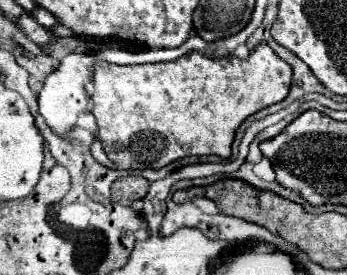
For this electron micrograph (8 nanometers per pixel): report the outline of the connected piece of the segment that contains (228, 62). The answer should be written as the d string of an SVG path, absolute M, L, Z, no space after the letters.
M260 43L246 61L238 57L210 59L202 53L186 53L168 63L152 65L112 65L96 61L94 65L94 95L92 113L98 121L98 135L92 155L108 169L162 169L168 163L188 155L218 155L228 159L232 155L232 141L236 129L260 109L286 99L290 91L292 69L286 61Z

